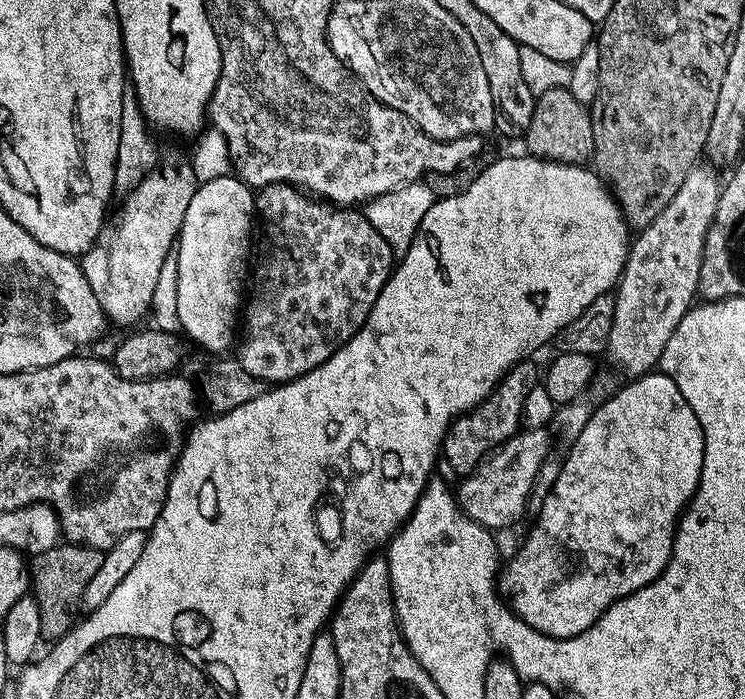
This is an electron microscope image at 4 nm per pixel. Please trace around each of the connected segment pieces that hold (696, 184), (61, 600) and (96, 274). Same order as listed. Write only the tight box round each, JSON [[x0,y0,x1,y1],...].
[[606,166,722,378],[30,542,104,641],[82,155,198,324]]

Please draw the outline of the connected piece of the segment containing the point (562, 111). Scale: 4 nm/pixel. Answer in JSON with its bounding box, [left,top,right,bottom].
[522,87,594,165]

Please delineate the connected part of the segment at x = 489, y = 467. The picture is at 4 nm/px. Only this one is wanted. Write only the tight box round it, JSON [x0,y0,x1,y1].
[458,428,552,530]

